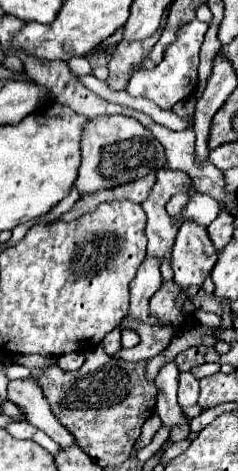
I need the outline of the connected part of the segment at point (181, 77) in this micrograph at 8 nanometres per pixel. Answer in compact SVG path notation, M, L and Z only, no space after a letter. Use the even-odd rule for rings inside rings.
M198 19L182 25L178 29L176 43L172 43L170 49L166 49L162 63L150 71L134 73L134 77L130 79L130 83L126 87L126 93L130 93L132 97L146 97L146 99L154 101L160 109L166 109L166 111L172 109L174 103L190 97L198 83L198 51L200 51L200 45L204 41L206 29L208 29L208 25L200 23Z

